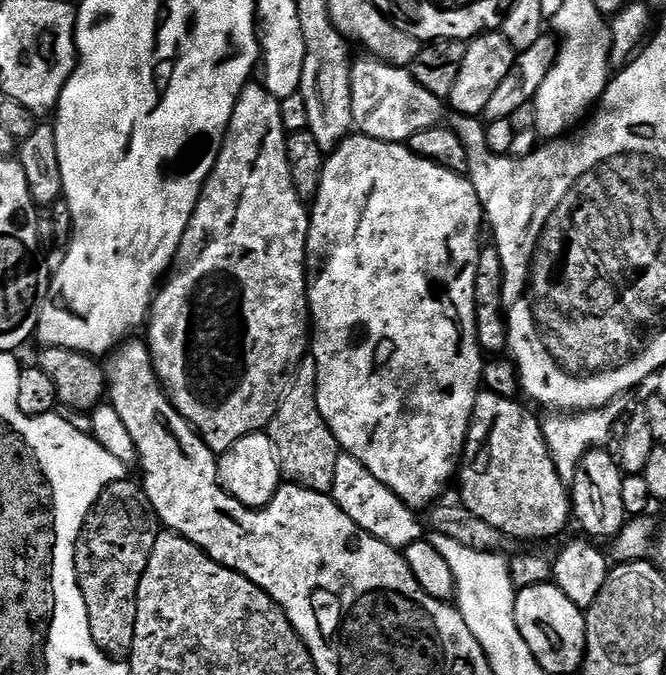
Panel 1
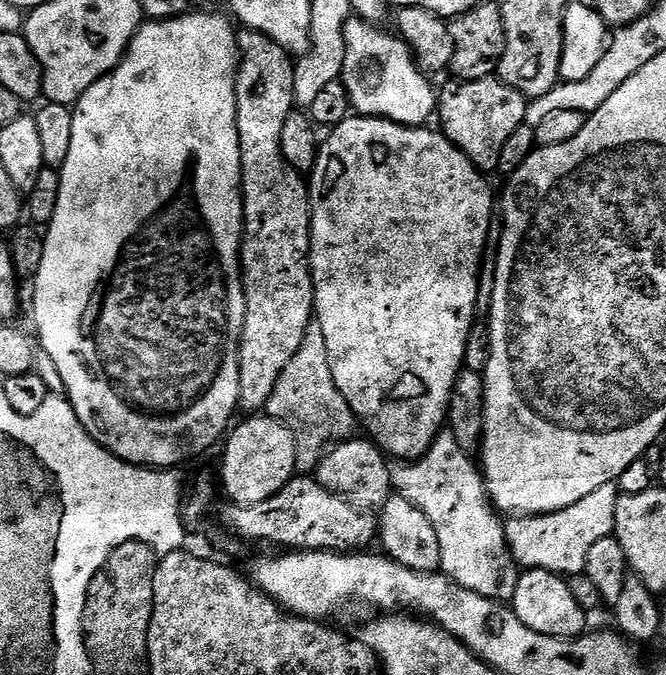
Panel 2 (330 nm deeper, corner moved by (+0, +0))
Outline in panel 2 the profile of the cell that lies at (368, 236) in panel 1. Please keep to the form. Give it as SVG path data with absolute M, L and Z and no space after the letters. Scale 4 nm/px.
M359 114L349 115L347 120L343 120L340 124L335 125L331 129L332 132L328 136L328 141L325 139L320 145L320 153L316 159L316 165L313 166L310 173L310 199L312 201L312 250L310 253L310 267L312 270L312 285L316 291L316 307L314 309L315 323L322 326L322 334L326 334L326 350L330 354L330 368L334 374L334 382L338 386L338 390L342 390L342 394L346 398L346 402L354 410L357 421L361 425L368 427L367 435L389 457L400 456L401 461L411 462L425 456L430 450L430 446L436 441L436 436L445 427L446 417L448 415L448 403L452 397L454 390L454 382L458 378L458 374L465 367L464 355L468 352L468 335L472 332L472 319L476 316L476 303L479 305L482 300L482 283L480 284L480 259L484 256L484 247L489 247L490 244L490 229L492 224L492 192L488 189L488 184L480 169L472 165L467 156L460 151L459 148L450 143L444 137L444 133L439 130L433 130L428 126L409 126L406 124L395 124L393 120L381 120L374 116L361 116Z

